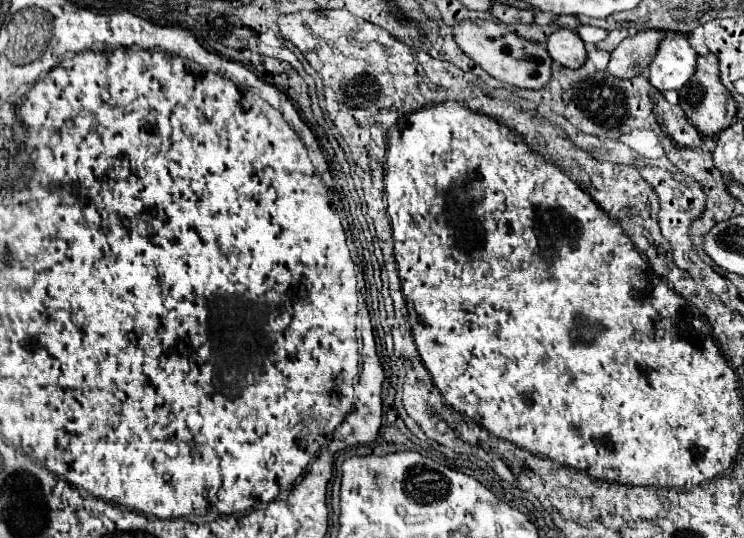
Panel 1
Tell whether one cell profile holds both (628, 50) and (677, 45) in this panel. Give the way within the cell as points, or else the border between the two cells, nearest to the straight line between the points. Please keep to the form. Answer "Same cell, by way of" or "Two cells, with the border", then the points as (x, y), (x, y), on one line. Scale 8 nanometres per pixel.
Two cells, with the border (648, 78), (650, 64), (656, 57), (656, 52), (662, 40), (665, 40), (671, 34)

